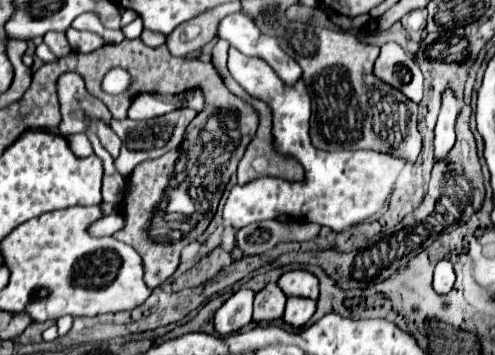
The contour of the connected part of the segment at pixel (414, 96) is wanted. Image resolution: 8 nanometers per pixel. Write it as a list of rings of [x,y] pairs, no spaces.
[[[397,43],[381,45],[373,75],[391,87],[397,87],[407,99],[419,103],[423,97],[423,75],[413,57]]]

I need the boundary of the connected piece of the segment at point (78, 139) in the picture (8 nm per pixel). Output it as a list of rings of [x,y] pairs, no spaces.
[[[85,133],[69,135],[67,139],[69,139],[69,145],[71,145],[71,149],[73,149],[73,153],[75,153],[77,157],[87,157],[87,155],[91,155],[91,153],[93,153],[91,143],[89,143],[89,139],[87,139],[87,135],[85,135]]]

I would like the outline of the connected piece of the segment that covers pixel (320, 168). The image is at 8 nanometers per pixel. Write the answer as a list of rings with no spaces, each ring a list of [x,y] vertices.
[[[235,47],[229,49],[229,61],[227,61],[229,73],[231,77],[243,85],[249,93],[253,93],[255,97],[263,99],[269,103],[269,107],[273,109],[273,129],[275,129],[275,149],[279,153],[285,155],[293,155],[305,169],[305,177],[303,181],[289,182],[285,179],[273,179],[273,177],[265,177],[265,179],[253,179],[253,183],[247,185],[235,185],[229,193],[229,199],[223,207],[223,219],[235,227],[241,229],[249,223],[266,219],[274,219],[278,215],[284,213],[287,217],[293,217],[295,221],[313,221],[325,227],[331,227],[333,231],[345,231],[357,223],[363,223],[365,219],[369,219],[371,215],[375,215],[381,205],[387,201],[387,197],[393,191],[393,183],[397,179],[397,175],[401,173],[401,169],[405,167],[405,163],[393,155],[387,153],[375,153],[375,151],[321,151],[315,149],[309,137],[309,117],[311,117],[311,99],[309,93],[303,85],[303,81],[297,81],[293,87],[285,87],[285,83],[277,77],[277,73],[263,61],[257,57],[245,57],[241,51],[237,51]]]

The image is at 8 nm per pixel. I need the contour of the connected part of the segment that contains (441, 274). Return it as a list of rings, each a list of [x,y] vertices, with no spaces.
[[[441,259],[435,267],[435,277],[433,277],[433,287],[439,295],[445,295],[451,291],[455,283],[455,271],[453,271],[453,265],[449,259]]]

